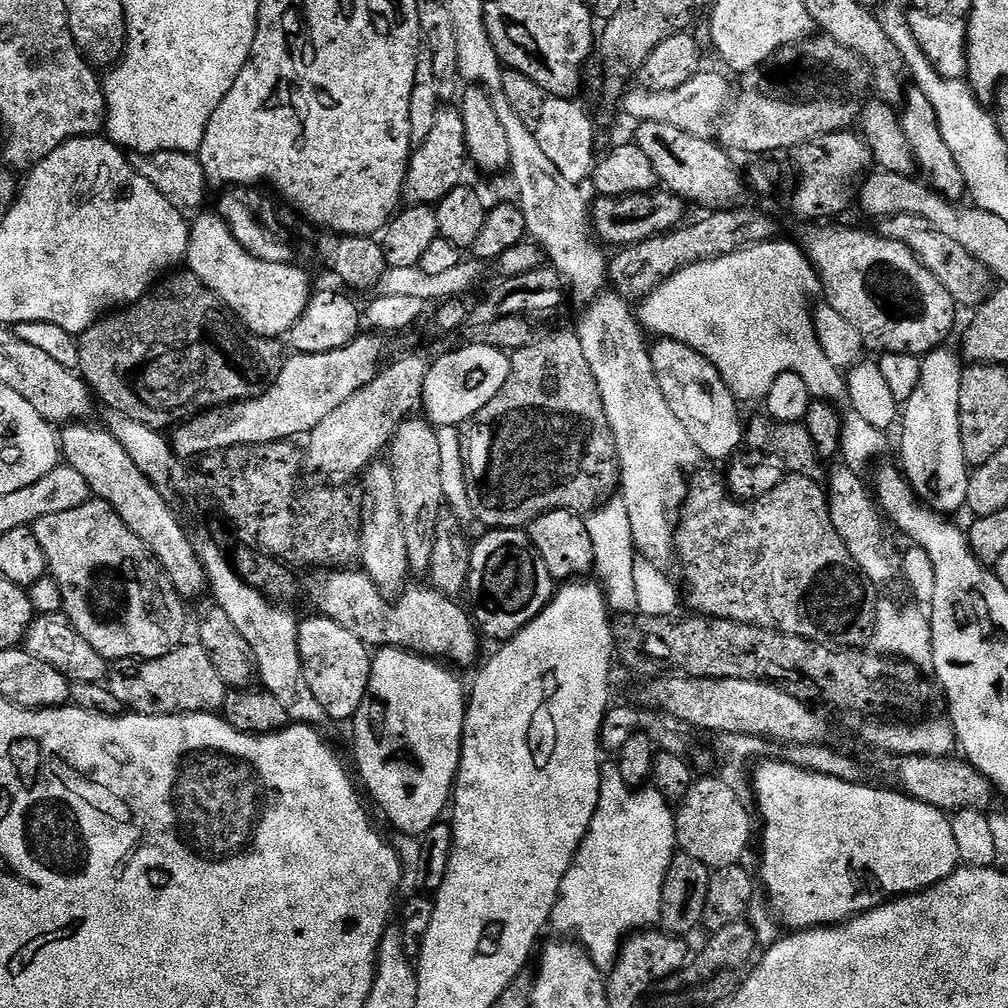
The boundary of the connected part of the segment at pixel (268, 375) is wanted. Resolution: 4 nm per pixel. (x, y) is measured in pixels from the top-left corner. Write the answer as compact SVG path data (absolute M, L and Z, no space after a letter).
M187 270L180 271L177 271L175 274L165 275L153 287L152 291L146 293L138 302L99 317L96 323L92 324L84 332L81 332L78 337L80 346L78 350L78 358L80 359L78 371L83 376L88 387L92 389L95 399L99 403L101 400L105 404L103 406L105 409L126 414L130 418L134 418L138 422L142 422L146 426L157 430L171 429L173 426L179 425L181 422L197 415L198 410L219 408L221 404L235 404L242 400L250 400L254 396L261 396L278 378L280 371L284 369L284 361L286 359L286 352L280 349L281 341L279 339L270 336L259 336L249 332L236 319L236 315L194 273Z

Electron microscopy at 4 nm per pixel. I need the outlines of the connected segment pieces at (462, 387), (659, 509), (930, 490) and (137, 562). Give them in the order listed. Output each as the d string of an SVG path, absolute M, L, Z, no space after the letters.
M469 343L467 347L433 359L428 369L422 412L437 429L464 426L467 420L469 423L502 390L512 373L509 353L481 344Z
M604 292L580 316L580 325L574 328L586 353L586 362L594 370L598 390L602 394L602 406L610 422L612 439L616 446L616 459L622 479L622 503L630 514L630 530L634 534L636 551L643 559L663 562L673 559L674 537L678 523L678 513L688 495L689 473L701 467L702 457L694 438L686 434L686 426L678 422L678 414L670 406L660 386L652 365L652 353L646 333L634 311L633 305L619 292Z
M941 346L923 357L920 387L908 399L902 412L904 433L900 436L899 463L908 483L927 507L941 514L952 514L948 512L963 509L968 503L970 469L964 457L960 433L962 364L958 356L956 361L955 354L946 349Z
M93 498L78 506L78 510L38 518L34 531L48 559L48 572L62 590L64 615L104 660L153 660L170 654L185 643L185 601L150 549L141 542L138 534L134 534L134 530L130 530L130 526L126 526L126 522L122 522L122 518L118 518L105 500Z

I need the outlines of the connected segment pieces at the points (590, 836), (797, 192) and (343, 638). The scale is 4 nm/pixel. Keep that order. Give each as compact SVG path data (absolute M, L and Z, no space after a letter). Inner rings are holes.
M619 778L605 779L600 785L600 797L590 830L580 843L570 870L566 870L562 878L560 896L552 907L551 931L575 938L601 970L611 969L620 957L620 948L625 940L634 932L651 929L659 921L662 886L677 848L676 813L659 788L645 786L634 789Z
M845 130L822 134L791 149L790 156L797 176L796 189L792 192L792 208L798 215L816 220L812 222L832 222L854 204L854 189L861 177L869 171L868 164L873 163L868 141L863 135L856 133L855 136L854 133Z
M313 614L309 620L300 620L298 650L302 658L302 670L314 698L322 705L325 717L331 720L351 721L362 702L368 697L368 683L372 674L372 657L367 644L362 643L350 630L338 626L330 618Z

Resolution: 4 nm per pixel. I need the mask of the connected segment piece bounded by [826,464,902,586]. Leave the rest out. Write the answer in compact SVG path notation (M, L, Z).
M841 465L833 470L828 484L826 482L831 522L864 576L873 584L883 586L899 577L901 561L897 555L894 557L891 546L884 544L884 520L869 485L867 488L853 467Z

